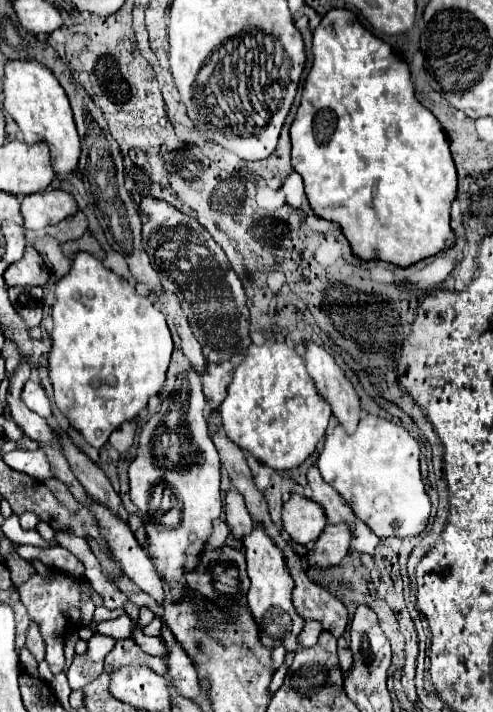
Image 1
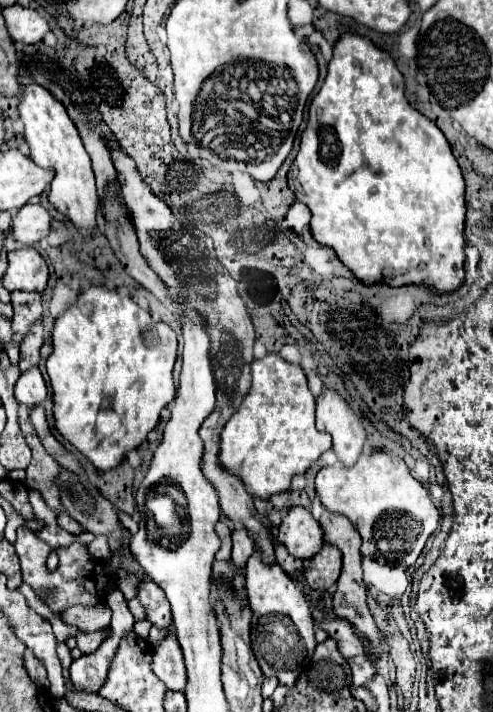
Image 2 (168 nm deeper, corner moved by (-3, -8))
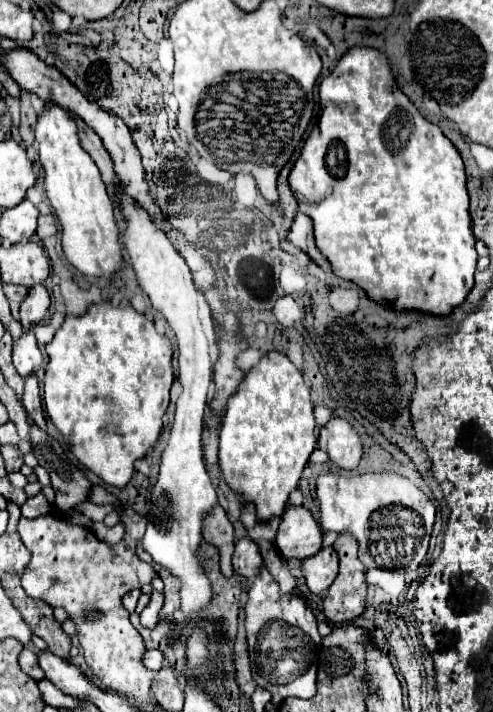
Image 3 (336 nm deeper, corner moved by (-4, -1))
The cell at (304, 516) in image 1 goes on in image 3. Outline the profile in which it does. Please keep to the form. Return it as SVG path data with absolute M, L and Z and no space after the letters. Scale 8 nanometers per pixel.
M304 506L286 508L278 528L276 546L286 560L304 560L322 548L322 530L310 510Z

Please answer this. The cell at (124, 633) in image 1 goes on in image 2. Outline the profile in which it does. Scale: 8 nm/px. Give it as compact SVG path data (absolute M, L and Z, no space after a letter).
M93 631L93 633L79 635L79 637L77 637L77 647L79 647L83 653L91 653L91 651L95 651L95 649L103 643L103 637L105 637L105 633L101 633L101 631Z

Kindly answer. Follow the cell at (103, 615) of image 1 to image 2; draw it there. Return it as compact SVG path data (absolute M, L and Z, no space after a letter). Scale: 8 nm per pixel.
M99 601L95 605L73 605L61 613L61 619L69 625L79 627L81 631L91 633L101 627L109 627L111 609L107 609L107 605L103 601Z

